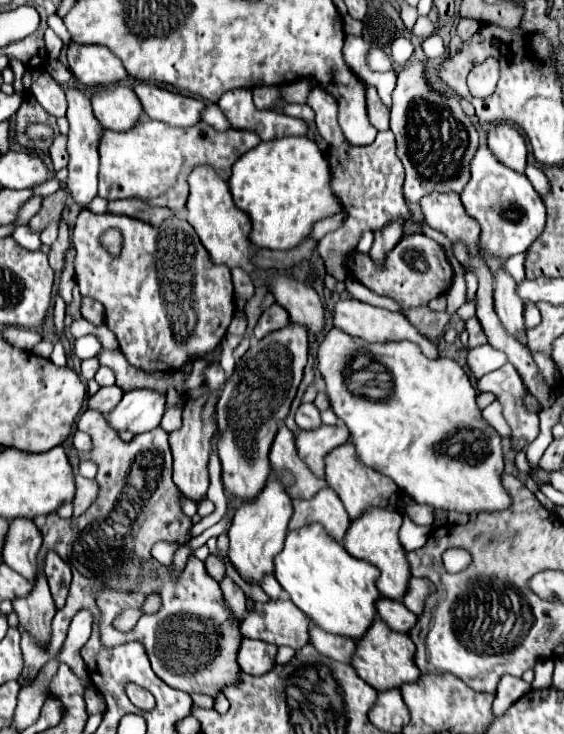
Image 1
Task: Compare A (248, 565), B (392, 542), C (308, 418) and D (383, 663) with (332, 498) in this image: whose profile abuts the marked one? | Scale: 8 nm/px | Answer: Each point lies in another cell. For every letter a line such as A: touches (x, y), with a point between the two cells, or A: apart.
A: touches (291, 514)
B: touches (345, 530)
C: apart
D: apart

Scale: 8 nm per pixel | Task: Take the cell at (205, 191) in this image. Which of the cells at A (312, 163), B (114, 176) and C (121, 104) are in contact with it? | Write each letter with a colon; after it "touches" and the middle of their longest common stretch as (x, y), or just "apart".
A: touches (243, 211)
B: touches (191, 171)
C: apart

